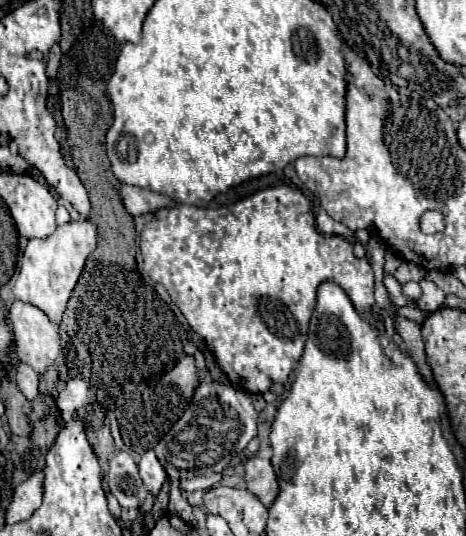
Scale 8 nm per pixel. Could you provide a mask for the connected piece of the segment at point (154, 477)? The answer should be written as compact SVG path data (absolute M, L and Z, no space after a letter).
M147 450L141 456L141 460L139 460L139 474L143 478L145 488L153 496L157 496L159 490L161 490L161 486L163 486L163 482L165 482L165 478L167 478L167 474L165 474L163 466L159 464L159 460L157 460L157 456L155 456L153 450Z

